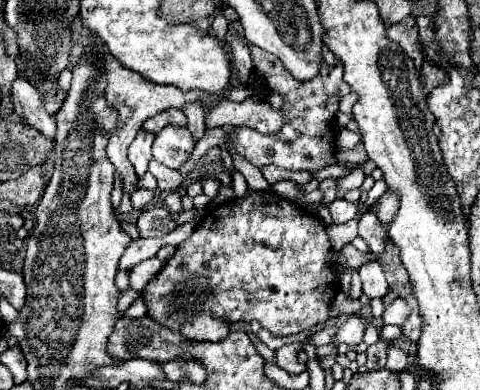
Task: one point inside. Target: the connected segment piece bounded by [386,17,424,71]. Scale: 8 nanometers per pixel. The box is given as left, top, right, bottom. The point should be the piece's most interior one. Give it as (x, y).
(405, 33)

